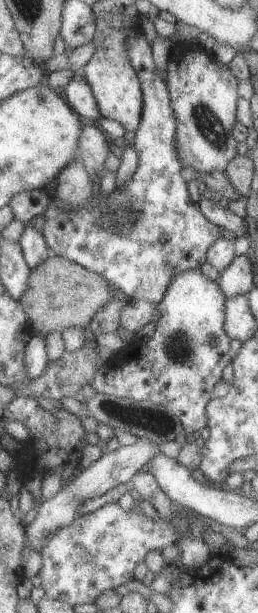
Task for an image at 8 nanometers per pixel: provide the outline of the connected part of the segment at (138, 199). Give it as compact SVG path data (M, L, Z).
M132 26L129 29L129 56L133 63L134 69L137 69L138 75L141 79L143 93L145 95L145 108L143 109L143 118L141 121L141 127L136 132L134 138L134 149L138 155L138 166L136 167L136 172L134 173L132 179L128 181L125 188L120 191L114 191L110 194L105 194L99 192L97 197L92 198L92 201L87 205L86 208L79 210L77 214L68 216L63 214L58 206L55 204L55 197L53 196L53 187L48 189L52 194L52 199L54 199L53 204L45 211L44 215L49 219L46 224L46 228L43 229L44 235L46 236L47 242L49 243L50 249L53 253L58 256L65 257L66 259L78 262L85 268L96 272L97 274L102 274L109 282L115 283L118 287L121 287L131 298L133 299L145 299L146 301L152 302L154 304L159 304L166 292L169 291L170 284L172 284L173 279L177 276L178 272L185 272L186 270L192 268L199 268L204 265L207 261L207 255L209 249L213 247L213 243L220 239L222 228L216 225L213 221L210 221L206 217L206 214L201 211L200 204L192 203L190 199L190 193L188 193L188 183L184 181L182 177L182 169L184 168L181 158L177 154L177 115L174 113L173 101L171 100L171 93L169 90L169 85L167 84L167 79L162 77L156 61L154 61L154 55L152 55L152 45L146 37L146 33L138 27Z

